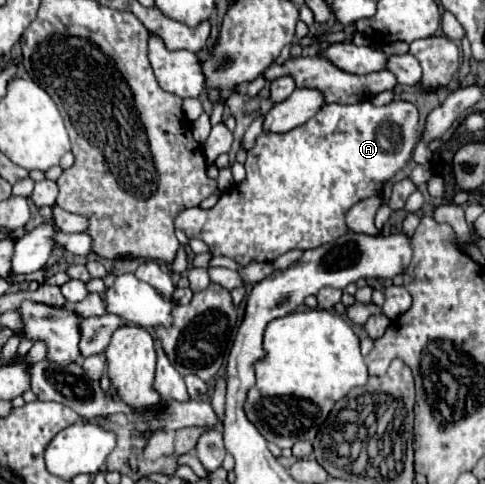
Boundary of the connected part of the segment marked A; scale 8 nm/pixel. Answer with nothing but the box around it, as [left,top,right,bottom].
[175,102,419,264]

